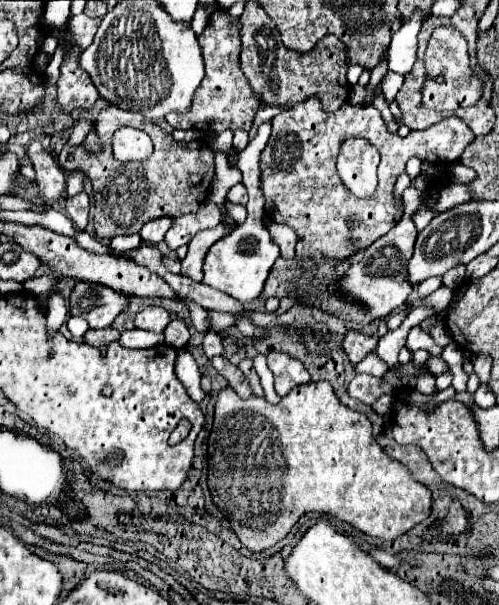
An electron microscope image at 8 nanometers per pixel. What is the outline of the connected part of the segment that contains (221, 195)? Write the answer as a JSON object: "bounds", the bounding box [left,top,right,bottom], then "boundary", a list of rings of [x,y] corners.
{"bounds":[208,153,242,205],"boundary":[[[216,153],[216,177],[210,185],[210,193],[208,193],[208,199],[214,201],[216,205],[222,205],[230,187],[236,185],[236,181],[242,179],[240,171],[236,167],[230,167],[228,165],[228,159],[224,159],[222,153]]]}

